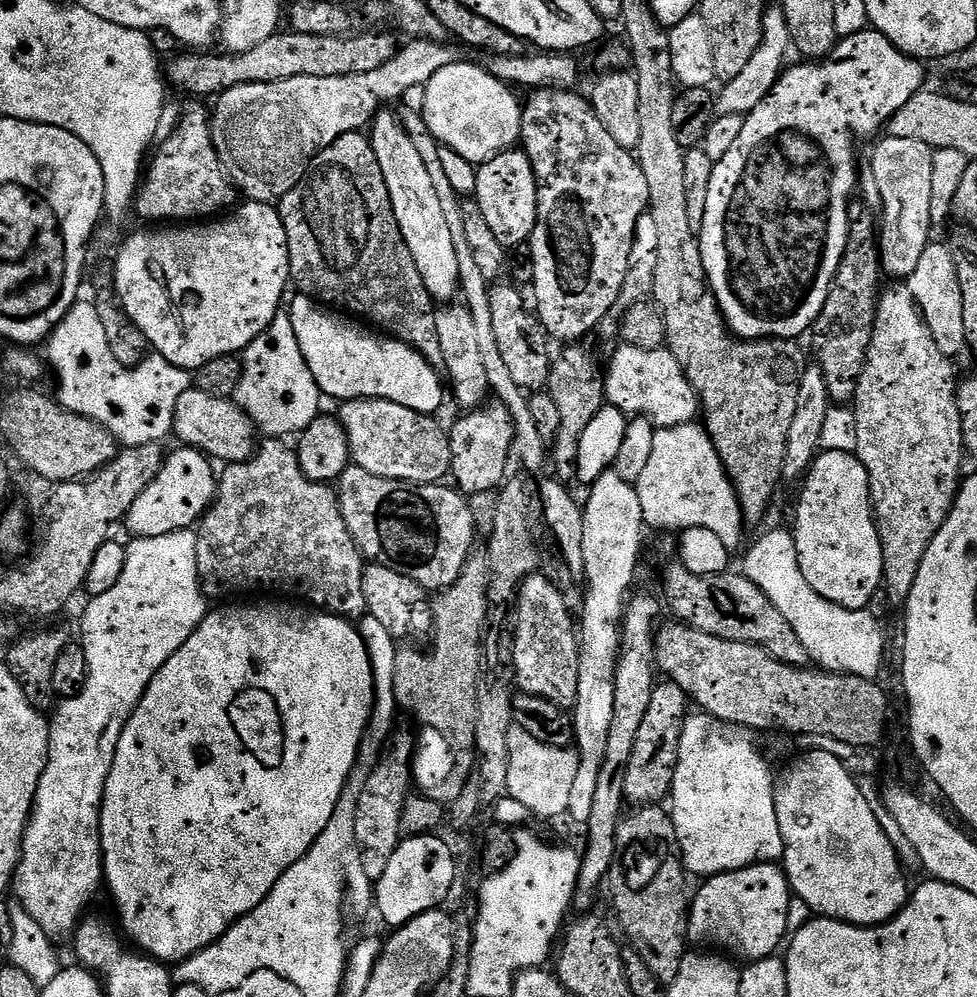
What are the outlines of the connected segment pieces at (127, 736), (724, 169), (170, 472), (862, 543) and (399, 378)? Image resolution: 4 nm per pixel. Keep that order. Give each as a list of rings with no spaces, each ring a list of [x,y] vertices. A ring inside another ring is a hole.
[[[280,602],[284,604],[252,604],[249,608],[220,608],[217,612],[209,611],[205,615],[204,621],[196,627],[186,638],[183,646],[168,659],[159,670],[154,674],[150,686],[142,694],[134,714],[126,722],[122,730],[122,738],[118,738],[118,750],[114,750],[114,762],[110,766],[110,774],[106,778],[106,790],[104,791],[104,801],[100,807],[100,849],[104,855],[104,880],[106,888],[112,891],[112,900],[116,903],[116,912],[120,915],[120,924],[124,927],[123,935],[129,941],[133,940],[135,947],[141,953],[147,954],[154,960],[161,962],[179,962],[185,960],[187,956],[193,956],[196,952],[201,952],[206,946],[210,946],[226,930],[232,927],[237,920],[243,916],[249,916],[254,909],[259,906],[264,899],[274,890],[278,878],[298,862],[314,846],[314,842],[326,830],[330,818],[334,814],[334,806],[338,806],[340,795],[344,789],[344,783],[348,780],[350,770],[356,761],[356,755],[360,749],[360,740],[364,737],[364,727],[368,724],[368,713],[372,711],[372,660],[368,657],[368,648],[364,645],[364,640],[351,628],[349,621],[343,616],[329,614],[323,610],[305,610],[303,607],[291,608],[291,603]]]
[[[863,30],[852,36],[843,37],[837,43],[831,53],[819,62],[799,62],[780,73],[780,78],[770,90],[768,97],[744,116],[742,134],[734,141],[734,146],[726,150],[721,160],[715,161],[712,166],[712,177],[708,183],[706,194],[706,214],[704,225],[700,228],[698,239],[700,241],[700,253],[704,263],[704,274],[708,281],[708,287],[716,296],[720,307],[720,313],[728,323],[733,336],[742,340],[763,340],[775,338],[777,340],[796,340],[800,335],[811,329],[812,323],[818,318],[822,306],[826,302],[826,294],[830,290],[830,282],[838,270],[838,262],[846,250],[846,238],[848,237],[848,201],[857,191],[857,155],[858,147],[852,141],[852,127],[856,120],[868,120],[868,128],[876,132],[887,125],[888,119],[910,98],[915,92],[921,91],[924,84],[925,65],[921,61],[907,56],[900,49],[891,44],[882,33],[875,30]]]
[[[180,446],[177,449],[169,460],[167,457],[161,463],[154,482],[150,482],[134,506],[130,506],[126,525],[133,537],[158,538],[162,534],[191,529],[216,499],[218,476],[215,471],[212,473],[213,461],[195,448]]]
[[[821,451],[812,461],[802,487],[794,527],[802,574],[830,603],[850,609],[867,609],[872,595],[881,591],[884,559],[866,466],[862,466],[853,453]]]
[[[296,294],[292,308],[289,307],[287,313],[293,323],[302,358],[306,366],[310,366],[310,374],[314,374],[325,397],[333,396],[336,402],[389,400],[427,416],[439,413],[439,408],[444,404],[444,396],[446,400],[445,385],[444,388],[440,385],[441,373],[410,345],[380,334],[371,336],[331,316],[336,314],[325,310],[311,296]]]

